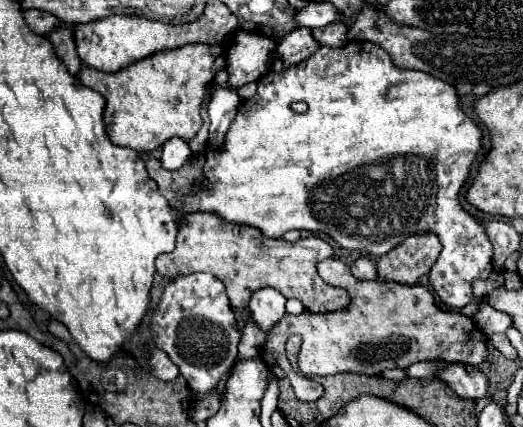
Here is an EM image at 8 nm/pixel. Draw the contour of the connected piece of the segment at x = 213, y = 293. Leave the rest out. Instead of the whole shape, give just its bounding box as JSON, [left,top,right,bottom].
[150,272,240,394]

